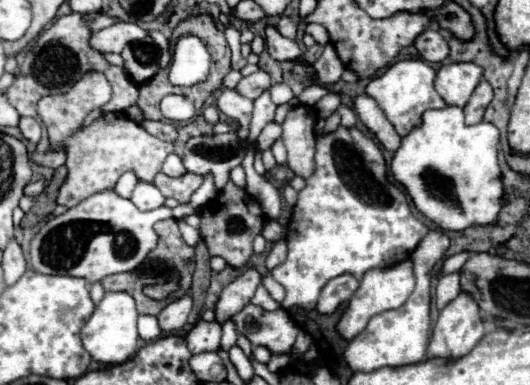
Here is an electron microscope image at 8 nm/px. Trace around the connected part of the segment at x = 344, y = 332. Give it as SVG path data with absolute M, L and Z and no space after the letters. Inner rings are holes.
M404 260L392 268L376 268L376 270L368 270L358 286L358 290L354 292L354 296L350 298L346 310L342 312L340 316L340 322L336 326L338 334L344 338L344 340L352 340L354 336L358 336L368 320L380 312L386 312L386 310L394 310L394 308L400 308L408 296L412 294L414 290L414 274L412 274L412 260Z

